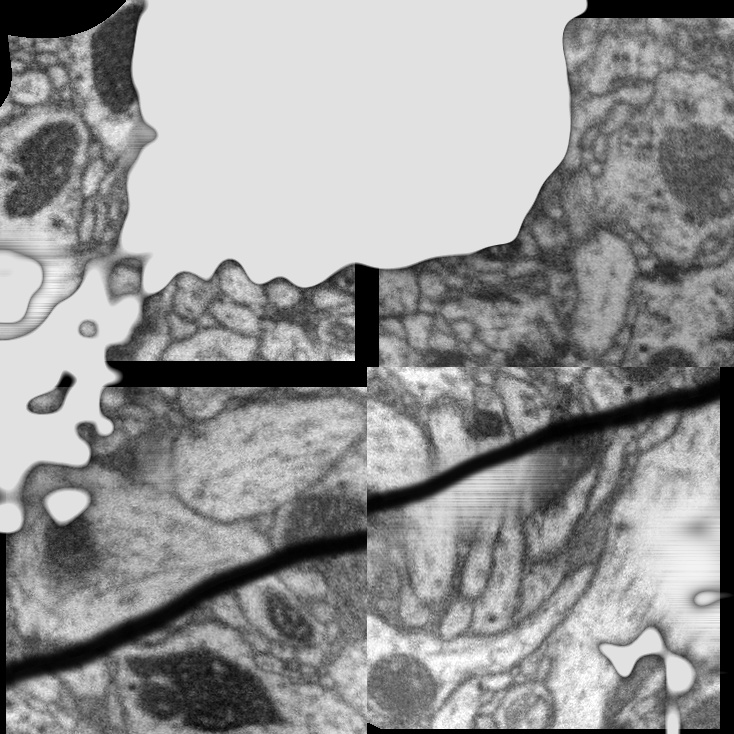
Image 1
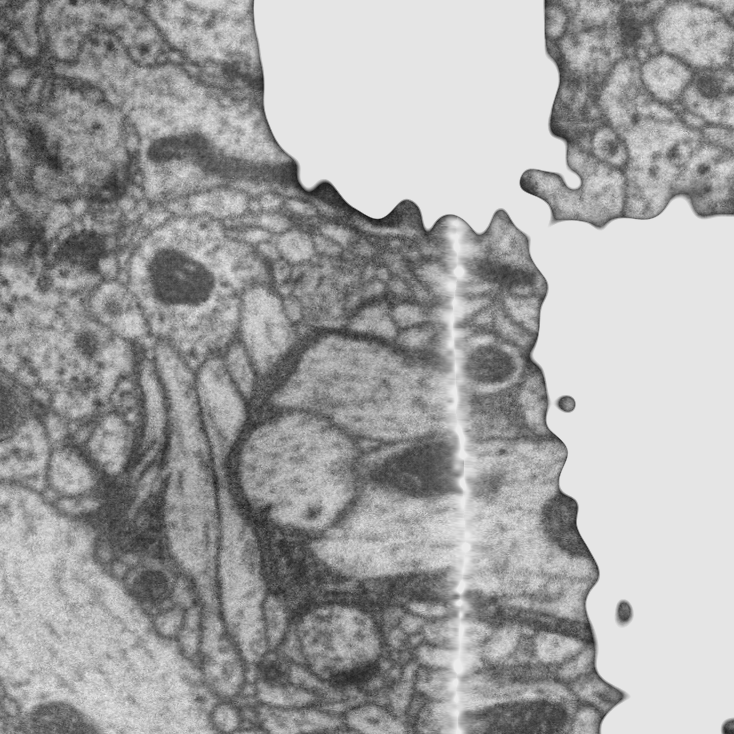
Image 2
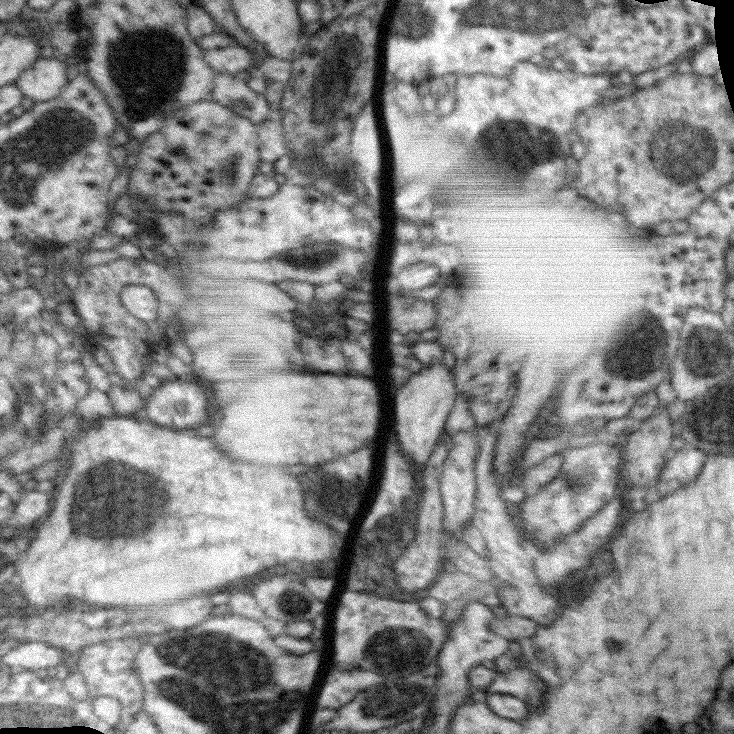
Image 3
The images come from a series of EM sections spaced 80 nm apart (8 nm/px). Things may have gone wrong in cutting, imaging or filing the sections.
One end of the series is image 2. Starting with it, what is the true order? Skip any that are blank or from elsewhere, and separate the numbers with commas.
2, 3, 1

